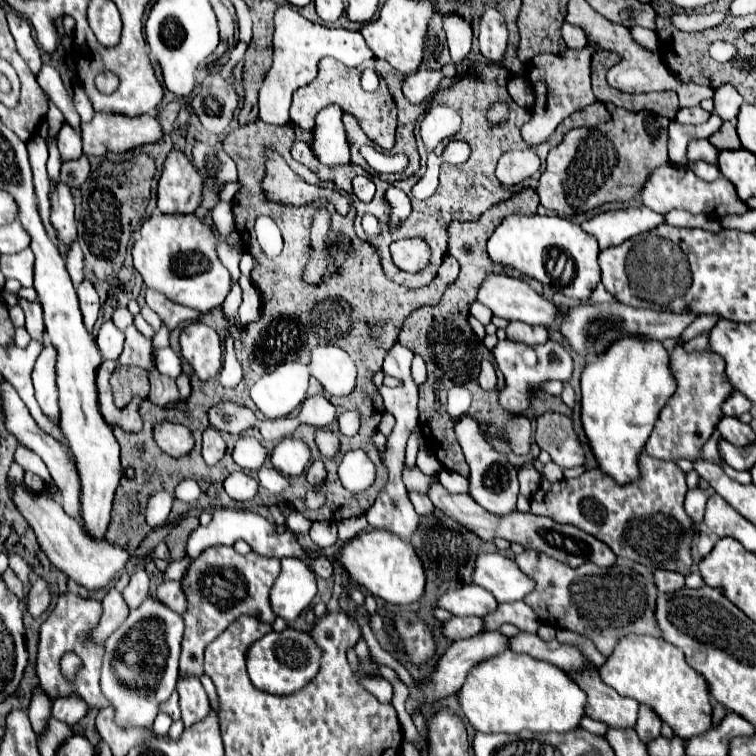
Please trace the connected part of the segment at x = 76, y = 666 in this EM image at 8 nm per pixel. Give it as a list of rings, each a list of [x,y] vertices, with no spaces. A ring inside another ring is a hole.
[[[66,653],[64,657],[62,657],[62,673],[64,673],[64,677],[68,677],[68,679],[74,679],[76,677],[76,673],[82,669],[82,659],[78,661],[78,657],[76,655],[72,655],[72,653]]]

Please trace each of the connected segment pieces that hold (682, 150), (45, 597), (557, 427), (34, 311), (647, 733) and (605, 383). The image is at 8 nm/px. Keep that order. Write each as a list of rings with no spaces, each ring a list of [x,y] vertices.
[[[712,113],[710,119],[702,125],[680,125],[676,121],[670,123],[670,141],[668,141],[668,151],[670,151],[670,163],[678,167],[686,167],[686,147],[690,139],[708,139],[712,133],[716,133],[722,125],[722,119]]]
[[[34,577],[28,593],[28,613],[32,617],[40,617],[50,607],[50,601],[52,601],[52,591],[50,587],[46,587],[46,581]]]
[[[544,413],[538,417],[536,443],[548,451],[560,467],[584,465],[584,449],[578,433],[574,431],[572,419],[562,413]]]
[[[18,299],[20,307],[26,313],[26,329],[32,339],[38,339],[42,345],[46,345],[46,331],[42,323],[42,307],[38,303],[30,303],[26,299]]]
[[[640,707],[638,723],[636,723],[638,737],[644,743],[650,743],[652,739],[660,737],[660,729],[662,729],[662,719],[658,719],[658,715],[654,715],[654,711],[650,711],[650,707]]]
[[[620,337],[582,371],[582,427],[604,473],[618,483],[638,479],[638,455],[644,449],[660,409],[676,391],[670,353],[656,339]]]

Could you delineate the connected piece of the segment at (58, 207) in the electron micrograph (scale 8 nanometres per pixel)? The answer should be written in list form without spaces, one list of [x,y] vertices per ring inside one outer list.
[[[58,183],[56,187],[52,187],[50,191],[50,203],[52,203],[52,215],[50,215],[50,223],[56,231],[56,239],[58,239],[58,249],[60,255],[66,257],[72,243],[78,237],[76,231],[76,219],[74,219],[74,201],[70,195],[70,189],[62,183]]]

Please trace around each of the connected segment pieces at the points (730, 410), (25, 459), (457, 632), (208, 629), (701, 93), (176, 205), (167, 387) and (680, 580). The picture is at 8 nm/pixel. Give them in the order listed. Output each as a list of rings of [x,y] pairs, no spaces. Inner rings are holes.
[[[732,393],[726,403],[722,405],[722,411],[726,417],[740,417],[744,413],[748,413],[752,407],[752,403],[746,399],[746,395],[742,393]]]
[[[18,447],[18,449],[16,449],[14,459],[16,459],[16,463],[18,463],[22,469],[30,469],[32,473],[36,473],[36,475],[44,481],[44,485],[46,485],[48,489],[54,489],[54,481],[52,481],[50,473],[48,473],[48,469],[46,469],[44,461],[42,461],[38,455],[34,455],[34,453],[32,453],[32,451],[28,451],[28,449]]]
[[[454,617],[444,625],[444,635],[458,641],[484,631],[484,617]]]
[[[212,547],[192,561],[188,575],[182,579],[188,597],[188,611],[184,613],[186,631],[180,655],[182,679],[186,675],[194,675],[198,679],[204,675],[204,647],[214,641],[236,617],[254,615],[266,623],[276,619],[268,595],[278,573],[278,559],[264,555],[240,555],[234,547]]]
[[[678,81],[675,86],[681,108],[690,107],[690,105],[700,105],[700,101],[712,99],[712,95],[714,95],[714,91],[710,87],[704,87],[704,85],[683,84]]]
[[[172,149],[158,181],[158,211],[166,215],[192,213],[200,203],[202,183],[204,179],[194,163],[180,149]]]
[[[152,371],[150,373],[150,393],[146,399],[158,407],[176,405],[180,395],[178,395],[178,387],[176,387],[174,379],[158,375],[158,371]]]
[[[658,569],[654,573],[654,577],[656,577],[658,591],[662,591],[662,593],[674,593],[674,591],[680,591],[684,587],[684,575],[682,573]]]

